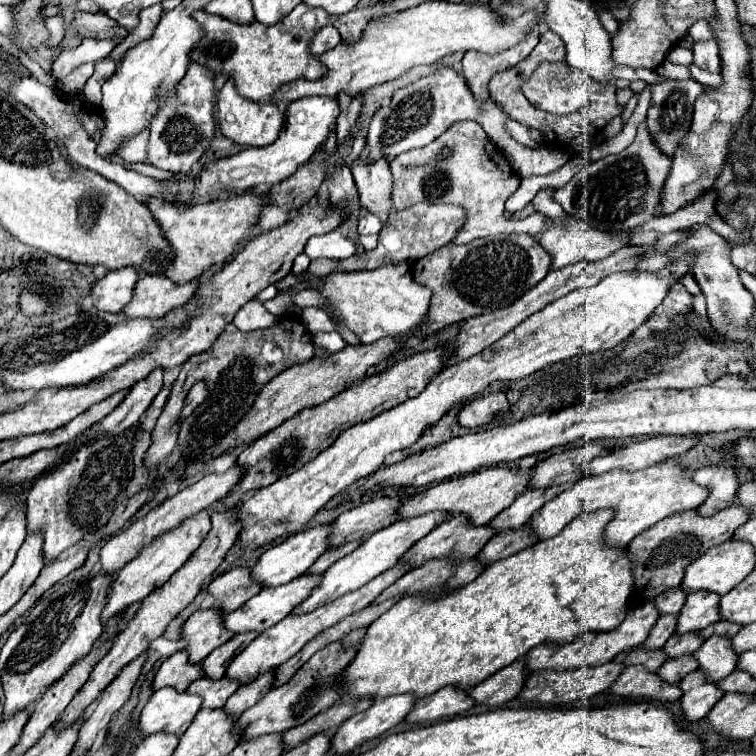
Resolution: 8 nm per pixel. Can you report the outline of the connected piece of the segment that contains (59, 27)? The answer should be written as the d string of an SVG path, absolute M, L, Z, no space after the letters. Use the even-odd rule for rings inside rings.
M53 16L53 18L47 18L45 24L49 28L51 38L49 38L49 44L45 44L45 48L41 48L41 50L51 50L51 46L59 44L65 38L65 20L61 16Z

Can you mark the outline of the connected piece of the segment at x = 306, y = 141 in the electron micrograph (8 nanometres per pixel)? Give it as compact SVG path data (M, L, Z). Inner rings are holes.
M311 96L311 98L299 98L291 102L285 110L283 130L279 132L279 138L273 144L265 148L243 148L237 154L219 158L219 160L211 160L201 168L199 176L195 178L177 174L175 180L163 180L163 184L167 184L169 188L177 192L177 196L167 202L173 202L181 210L185 210L193 206L193 202L205 196L211 196L211 200L215 200L219 192L247 192L247 190L257 188L259 184L273 186L289 178L303 162L307 162L313 156L317 148L321 148L321 144L325 144L327 134L337 122L337 116L339 116L339 104L335 98Z

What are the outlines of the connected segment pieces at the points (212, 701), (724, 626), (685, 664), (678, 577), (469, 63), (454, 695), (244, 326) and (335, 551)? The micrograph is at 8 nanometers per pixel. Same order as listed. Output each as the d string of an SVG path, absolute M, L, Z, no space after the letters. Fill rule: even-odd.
M227 676L213 680L213 678L199 678L195 680L187 692L197 692L203 696L201 708L223 708L227 698L241 686L239 680L231 680Z
M719 620L715 624L711 624L709 628L703 628L701 630L701 636L703 638L709 638L713 634L721 634L721 636L727 636L727 638L733 638L737 632L739 632L741 624L735 624L735 622L727 622L727 620Z
M685 654L685 656L679 656L679 658L669 658L659 670L657 674L665 680L665 682L679 682L683 680L689 672L697 670L699 664L695 660L693 654Z
M733 504L715 516L701 516L697 510L685 510L675 512L673 516L667 516L665 520L657 522L649 530L635 536L629 544L631 560L633 560L633 574L635 574L635 596L639 600L643 598L655 598L663 594L665 590L679 586L685 574L685 568L703 556L709 548L729 540L739 526L743 526L749 520L749 510Z
M533 22L525 40L505 52L499 52L495 56L483 54L483 52L473 52L473 50L465 52L463 76L469 84L469 88L473 90L473 94L477 98L489 98L487 82L491 80L491 76L525 60L525 56L529 56L529 52L535 48L537 40L539 40L539 28L537 28L537 22Z
M449 686L441 688L441 692L435 692L433 696L425 696L425 700L419 700L405 720L415 724L445 720L467 712L473 704L475 700L469 696L469 692Z
M251 300L245 304L245 308L241 308L235 318L233 324L241 330L241 332L251 332L251 330L259 330L259 328L271 328L273 324L278 324L283 320L282 316L273 316L269 314L261 302Z
M359 540L357 542L347 542L347 544L341 544L341 546L337 546L337 548L329 548L329 552L325 552L309 570L307 570L307 574L317 574L317 572L325 572L331 564L335 564L339 558L343 558L343 556L347 556L349 552L353 552L355 548L357 548L357 544L361 544Z

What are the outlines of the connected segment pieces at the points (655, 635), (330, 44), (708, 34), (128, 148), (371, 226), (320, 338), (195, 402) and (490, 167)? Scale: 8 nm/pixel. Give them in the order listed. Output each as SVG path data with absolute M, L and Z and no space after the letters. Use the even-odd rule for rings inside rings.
M665 614L665 616L661 616L655 622L649 638L643 642L643 648L647 648L647 650L659 650L659 648L663 648L665 642L669 640L669 636L675 632L675 626L677 626L677 614Z
M323 26L315 32L315 36L309 42L309 50L319 56L319 52L327 52L327 48L335 48L335 44L341 42L341 36L337 28L333 26Z
M704 19L696 21L689 29L688 35L694 40L714 39L713 32L709 28L708 22Z
M141 132L141 136L137 136L137 140L129 140L129 144L125 144L125 148L121 148L121 158L125 160L125 164L145 162L147 140L149 140L149 134Z
M363 210L361 216L359 216L359 222L357 222L357 230L359 230L361 236L365 236L365 234L379 234L381 220L375 214Z
M333 330L333 332L319 332L319 334L315 334L313 336L313 344L325 348L327 352L337 352L337 350L345 348L347 342L341 338L341 334L337 330Z
M199 380L197 384L193 384L193 388L189 390L189 394L187 394L187 398L185 398L185 406L183 406L183 410L181 410L179 420L185 420L187 416L191 416L193 410L195 410L199 404L203 404L203 402L207 400L207 396L209 396L207 382Z
M473 120L451 124L445 134L433 144L403 152L391 162L393 174L393 204L397 210L407 208L415 202L431 204L457 204L467 210L467 220L455 236L455 244L469 244L475 238L497 236L497 234L531 234L549 228L548 218L537 212L522 220L514 220L504 215L507 198L519 188L521 176L517 176L511 164L505 160L501 150L489 142L481 124ZM441 148L451 148L451 156L445 160L435 160Z

